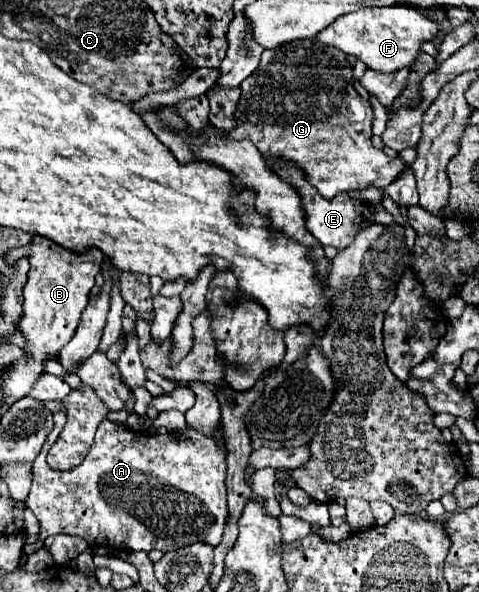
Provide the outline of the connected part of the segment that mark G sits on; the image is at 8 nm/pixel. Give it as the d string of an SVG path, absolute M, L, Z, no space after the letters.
M296 39L296 43L286 43L284 47L276 47L276 51L264 51L260 67L240 85L240 89L242 97L236 107L238 125L232 131L222 133L236 141L250 139L262 155L282 157L300 165L306 179L322 197L332 199L338 193L366 187L386 189L406 169L406 163L400 157L392 159L372 145L372 107L354 89L352 65L336 47L328 47L318 39Z

